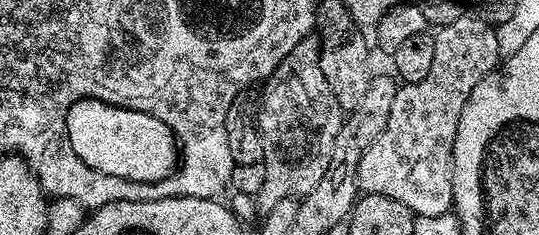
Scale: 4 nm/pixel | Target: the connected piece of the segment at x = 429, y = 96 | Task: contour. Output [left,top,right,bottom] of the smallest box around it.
[357,16,501,218]

